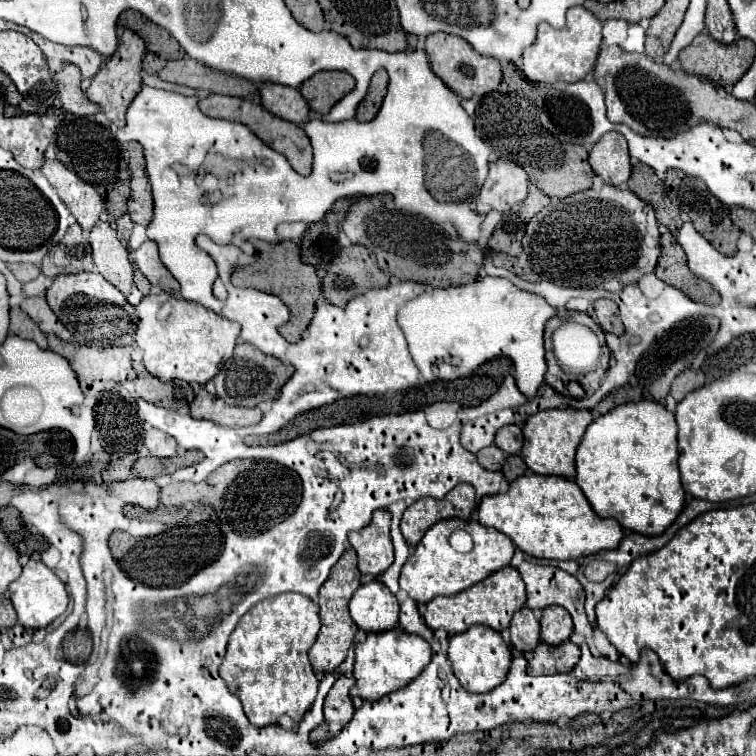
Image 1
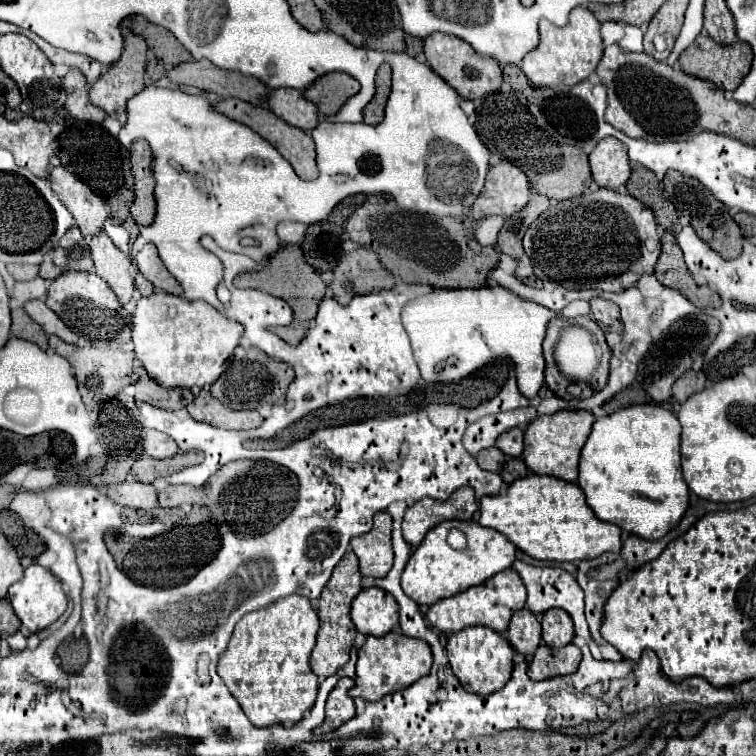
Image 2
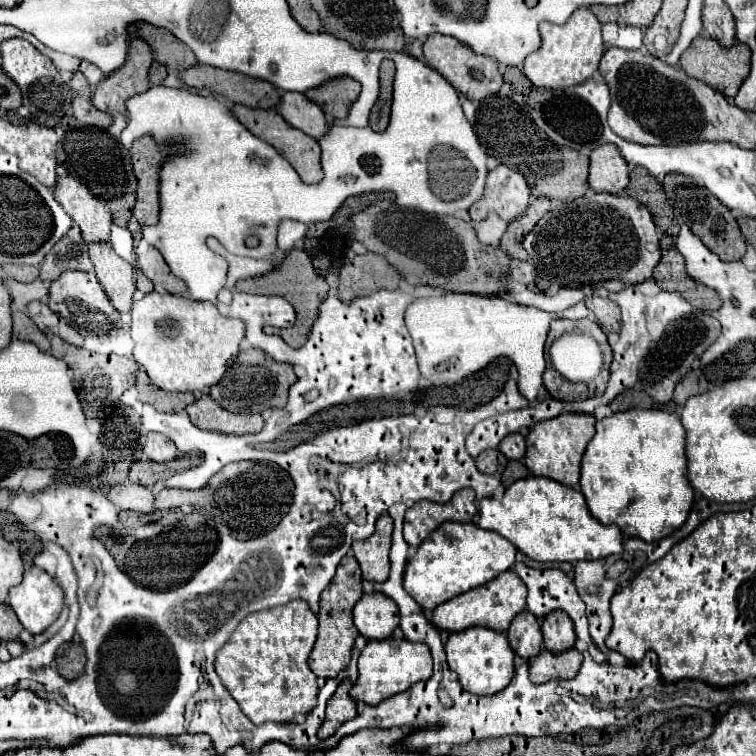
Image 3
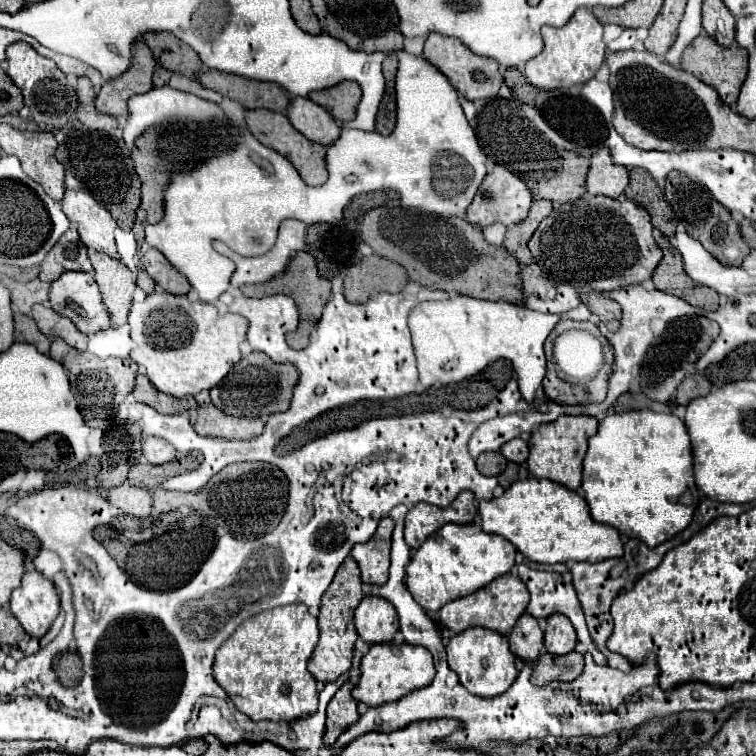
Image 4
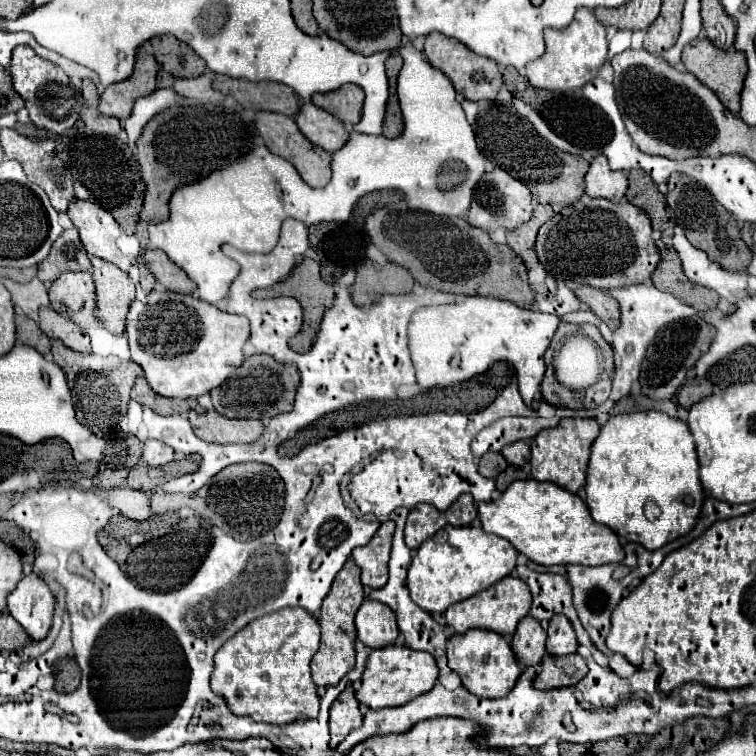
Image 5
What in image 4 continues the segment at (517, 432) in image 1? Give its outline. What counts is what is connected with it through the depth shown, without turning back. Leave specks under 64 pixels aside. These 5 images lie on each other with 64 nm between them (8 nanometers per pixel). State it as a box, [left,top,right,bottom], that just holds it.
[500,438,528,464]

